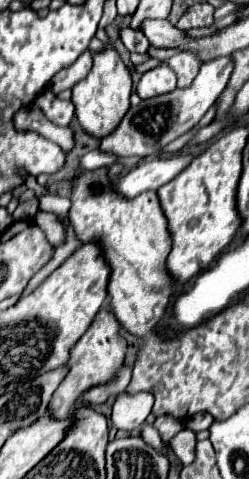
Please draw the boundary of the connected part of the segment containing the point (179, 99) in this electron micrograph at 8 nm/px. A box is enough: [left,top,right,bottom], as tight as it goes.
[100,56,232,158]

